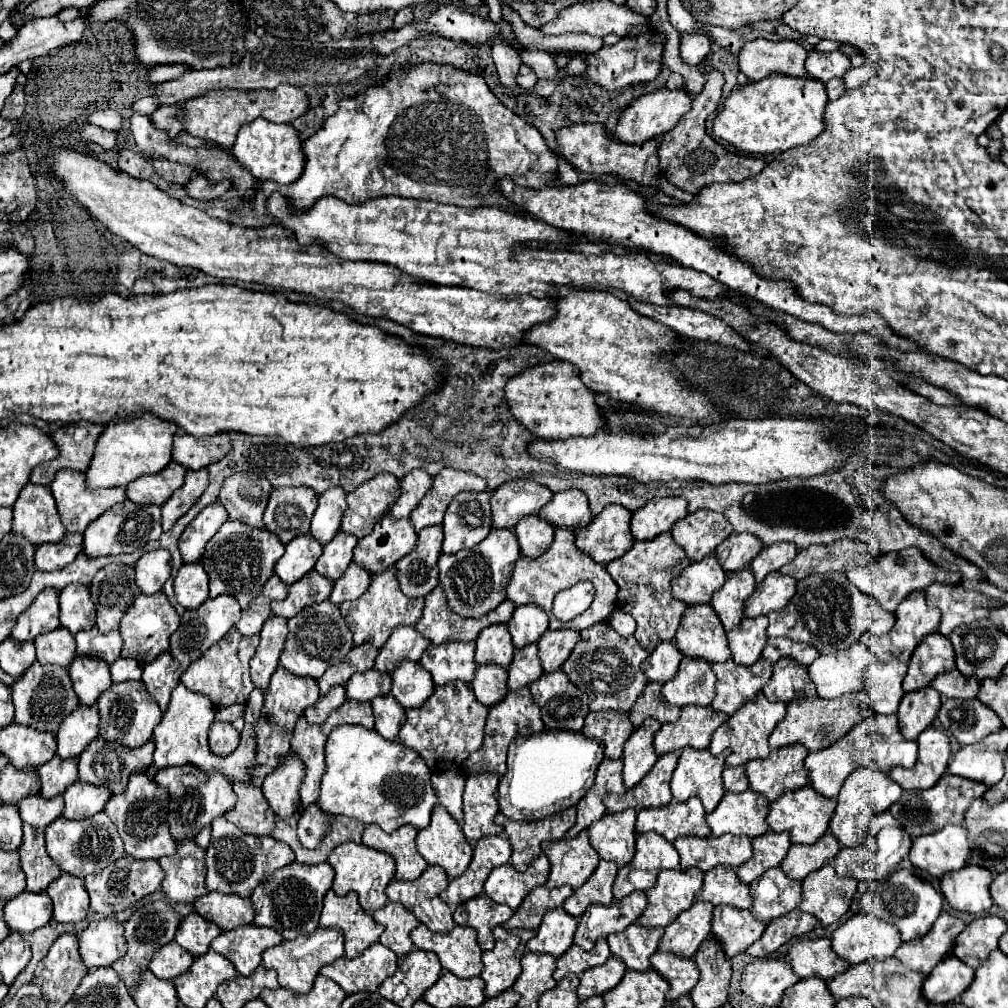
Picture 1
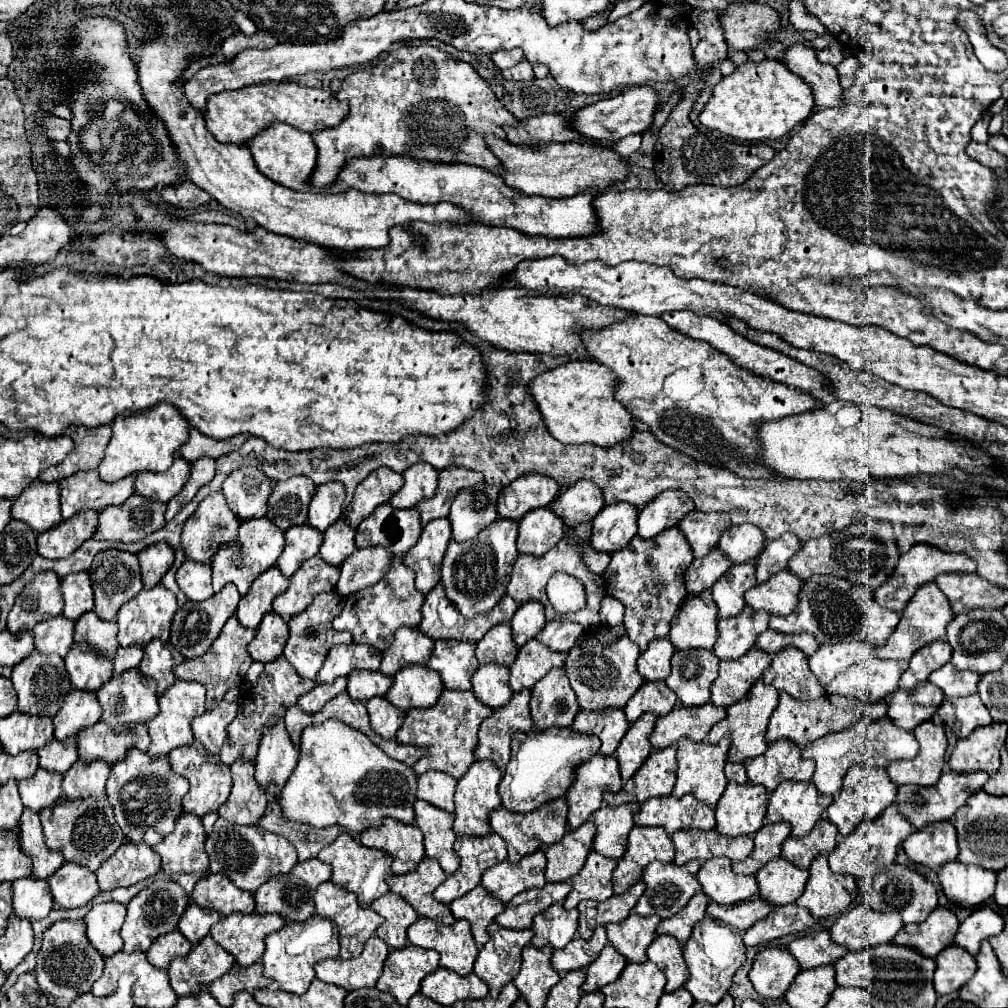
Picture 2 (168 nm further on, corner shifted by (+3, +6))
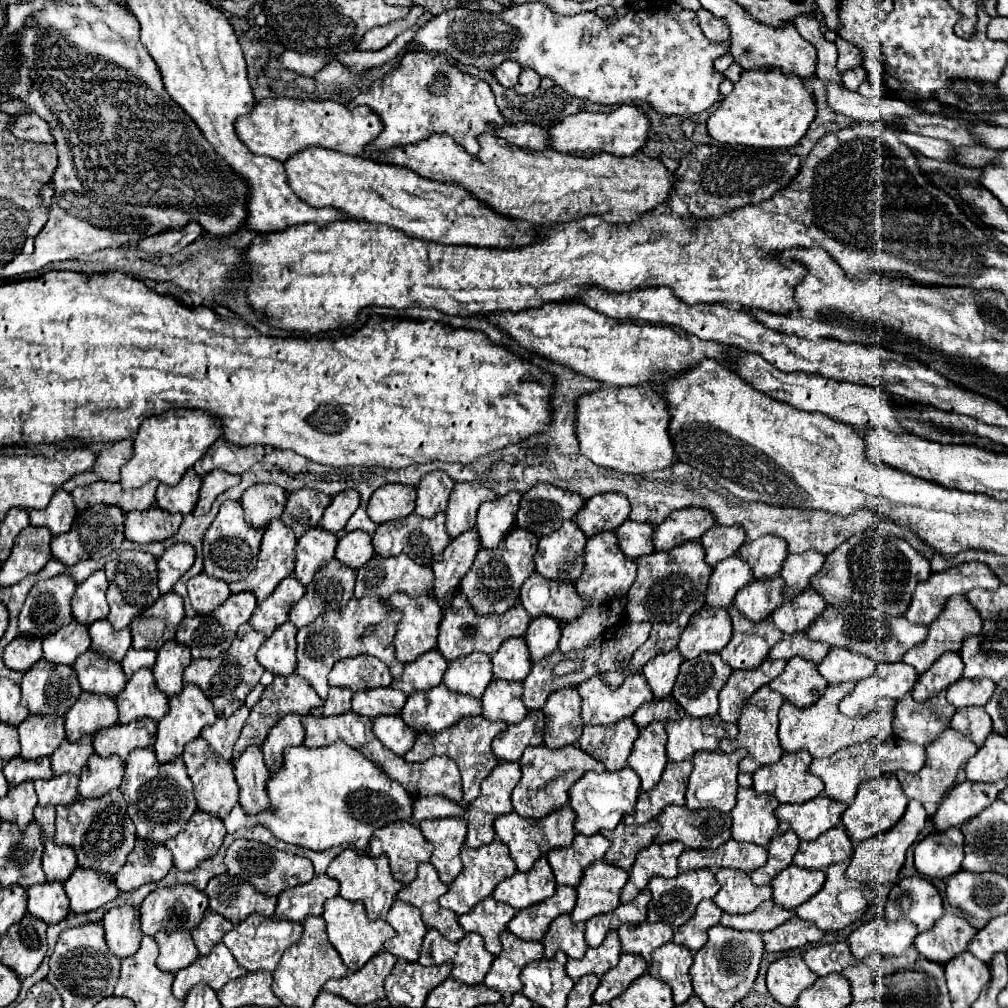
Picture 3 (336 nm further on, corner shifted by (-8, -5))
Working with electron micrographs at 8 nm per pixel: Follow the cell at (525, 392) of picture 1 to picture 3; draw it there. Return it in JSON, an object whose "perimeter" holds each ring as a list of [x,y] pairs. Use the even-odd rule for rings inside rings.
{"perimeter":[[[651,386],[601,388],[577,400],[577,436],[581,452],[597,466],[623,474],[649,474],[675,464],[669,436],[667,400]]]}

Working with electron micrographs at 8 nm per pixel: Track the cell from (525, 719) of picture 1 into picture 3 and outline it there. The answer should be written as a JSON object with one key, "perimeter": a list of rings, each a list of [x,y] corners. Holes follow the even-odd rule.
{"perimeter":[[[529,710],[527,718],[519,724],[509,726],[493,740],[493,752],[499,760],[517,762],[527,746],[541,746],[543,744],[543,730],[545,720],[541,710]]]}

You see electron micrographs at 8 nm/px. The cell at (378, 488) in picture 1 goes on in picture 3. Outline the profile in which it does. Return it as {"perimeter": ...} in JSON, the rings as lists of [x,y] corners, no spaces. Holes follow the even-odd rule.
{"perimeter":[[[385,484],[381,486],[367,504],[367,516],[375,524],[401,520],[415,510],[417,490],[405,484]]]}

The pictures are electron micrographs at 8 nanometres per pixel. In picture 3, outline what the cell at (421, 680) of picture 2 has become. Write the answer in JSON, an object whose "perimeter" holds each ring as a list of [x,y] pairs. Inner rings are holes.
{"perimeter":[[[439,684],[427,692],[411,694],[401,710],[403,722],[415,732],[441,732],[457,724],[461,718],[479,714],[479,700],[467,694],[451,692],[445,684]]]}

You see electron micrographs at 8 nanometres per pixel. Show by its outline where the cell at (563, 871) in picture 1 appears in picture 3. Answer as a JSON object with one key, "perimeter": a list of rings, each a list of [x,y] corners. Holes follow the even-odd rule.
{"perimeter":[[[575,834],[575,840],[571,846],[549,850],[547,860],[553,868],[557,884],[575,888],[581,880],[583,868],[587,868],[589,864],[593,864],[597,860],[603,860],[605,850],[609,846],[611,846],[611,842],[601,834],[593,834],[593,836]]]}

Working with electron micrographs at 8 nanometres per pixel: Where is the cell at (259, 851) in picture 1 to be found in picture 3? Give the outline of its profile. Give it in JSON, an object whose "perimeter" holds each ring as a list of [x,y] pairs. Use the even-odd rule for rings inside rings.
{"perimeter":[[[235,840],[227,848],[225,866],[227,866],[229,874],[235,874],[237,878],[253,884],[259,892],[265,892],[269,896],[279,896],[287,888],[307,884],[315,876],[313,864],[305,856],[273,850],[267,844],[259,844],[259,842],[253,842],[253,840]]]}

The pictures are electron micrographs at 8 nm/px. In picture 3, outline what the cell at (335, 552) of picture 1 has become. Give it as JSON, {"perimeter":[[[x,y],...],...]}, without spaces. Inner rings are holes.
{"perimeter":[[[355,530],[355,532],[345,534],[339,540],[335,558],[341,564],[347,564],[353,570],[357,570],[357,568],[365,566],[371,560],[373,554],[375,554],[375,550],[373,550],[373,544],[371,544],[371,536],[363,530]]]}

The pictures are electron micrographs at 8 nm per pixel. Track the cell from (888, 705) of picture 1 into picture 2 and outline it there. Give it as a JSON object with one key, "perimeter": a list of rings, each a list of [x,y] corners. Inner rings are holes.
{"perimeter":[[[870,657],[868,661],[850,665],[828,685],[826,691],[878,703],[898,689],[904,669],[908,669],[908,661]]]}

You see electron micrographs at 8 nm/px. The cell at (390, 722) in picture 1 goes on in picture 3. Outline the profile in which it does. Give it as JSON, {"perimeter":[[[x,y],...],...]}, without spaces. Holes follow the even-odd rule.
{"perimeter":[[[377,716],[373,720],[373,734],[397,756],[405,756],[415,744],[417,732],[407,728],[401,716]]]}

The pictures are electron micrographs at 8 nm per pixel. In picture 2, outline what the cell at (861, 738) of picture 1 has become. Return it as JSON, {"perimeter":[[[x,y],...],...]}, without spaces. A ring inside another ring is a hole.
{"perimeter":[[[882,717],[876,721],[868,721],[868,723],[856,723],[844,731],[828,733],[828,735],[808,743],[802,749],[802,757],[814,759],[814,763],[816,763],[812,783],[824,795],[836,795],[840,791],[842,777],[846,775],[848,767],[854,763],[886,767],[890,761],[908,761],[908,759],[916,757],[916,753],[918,753],[918,741],[916,741],[914,733],[896,727],[890,717]]]}

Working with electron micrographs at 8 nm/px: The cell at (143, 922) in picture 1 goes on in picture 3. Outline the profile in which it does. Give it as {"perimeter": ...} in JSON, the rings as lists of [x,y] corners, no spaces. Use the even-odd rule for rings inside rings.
{"perimeter":[[[179,884],[171,888],[157,888],[153,890],[141,904],[141,930],[145,936],[155,936],[157,932],[173,932],[177,928],[191,930],[199,924],[207,910],[207,896],[203,890],[197,890],[191,884]]]}

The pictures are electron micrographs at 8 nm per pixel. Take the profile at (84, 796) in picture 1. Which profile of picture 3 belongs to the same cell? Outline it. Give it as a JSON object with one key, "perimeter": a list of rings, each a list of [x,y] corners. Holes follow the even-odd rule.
{"perimeter":[[[93,754],[87,766],[81,770],[79,794],[83,798],[101,798],[113,788],[119,788],[121,776],[125,770],[125,762],[119,756],[101,758]]]}

